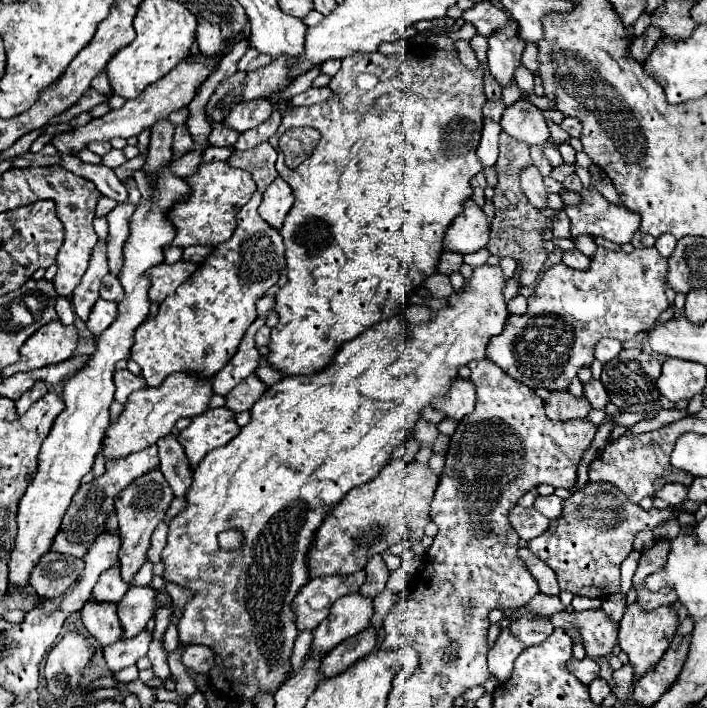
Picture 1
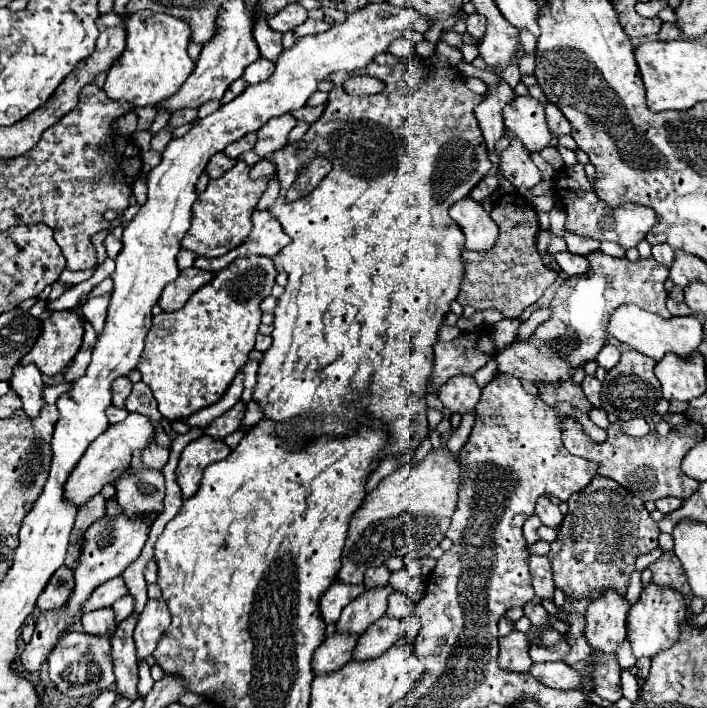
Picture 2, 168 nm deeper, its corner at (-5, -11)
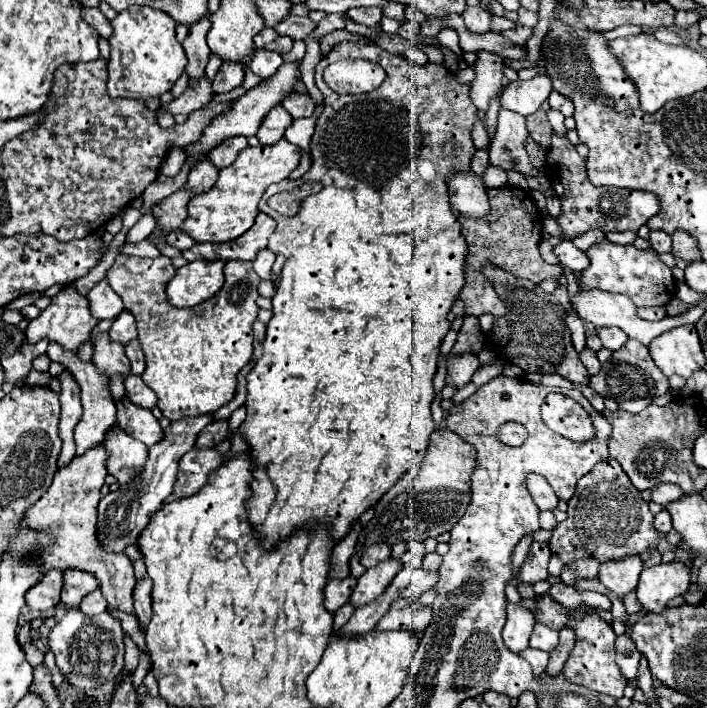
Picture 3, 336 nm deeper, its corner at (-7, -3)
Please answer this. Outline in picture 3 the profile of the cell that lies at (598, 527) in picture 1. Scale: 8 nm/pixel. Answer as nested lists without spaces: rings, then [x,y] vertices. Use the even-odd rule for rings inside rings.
[[[605,459],[597,463],[581,481],[573,499],[569,499],[567,519],[553,529],[549,541],[551,551],[565,563],[575,563],[579,559],[595,557],[599,563],[619,561],[629,555],[639,555],[657,547],[661,535],[653,527],[653,513],[641,499],[641,493],[629,483],[629,477],[615,459]]]

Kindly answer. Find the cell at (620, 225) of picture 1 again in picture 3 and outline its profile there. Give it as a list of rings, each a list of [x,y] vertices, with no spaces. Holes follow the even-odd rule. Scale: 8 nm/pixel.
[[[553,135],[551,149],[547,151],[545,175],[553,185],[557,199],[561,201],[561,215],[557,223],[565,231],[567,239],[581,235],[589,229],[601,229],[603,233],[609,231],[639,231],[653,215],[659,213],[659,199],[653,193],[645,191],[629,191],[629,189],[601,189],[593,187],[585,173],[585,159],[577,153],[575,145],[569,139]]]

